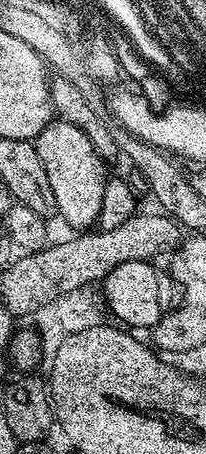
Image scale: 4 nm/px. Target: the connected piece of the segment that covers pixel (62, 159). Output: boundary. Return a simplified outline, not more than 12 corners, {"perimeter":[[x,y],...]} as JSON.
{"perimeter":[[82,129],[36,136],[59,218],[95,228],[110,178]]}

